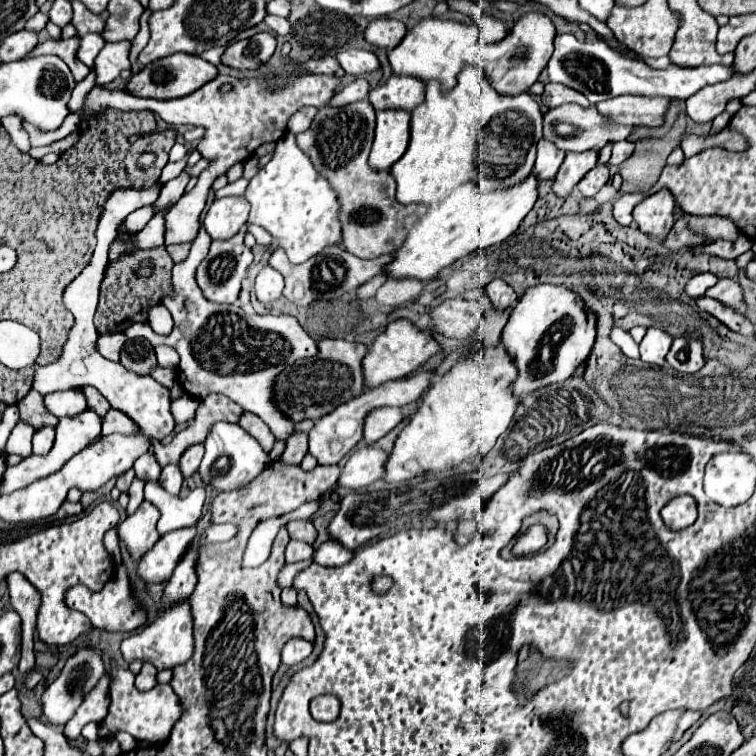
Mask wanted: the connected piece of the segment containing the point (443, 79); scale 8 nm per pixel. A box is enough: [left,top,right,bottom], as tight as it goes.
[388,17,478,91]

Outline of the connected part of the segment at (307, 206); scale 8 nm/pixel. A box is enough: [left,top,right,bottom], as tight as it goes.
[244,133,342,265]

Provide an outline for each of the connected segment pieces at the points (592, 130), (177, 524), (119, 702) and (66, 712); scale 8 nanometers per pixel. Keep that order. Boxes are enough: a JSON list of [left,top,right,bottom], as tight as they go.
[[544,105,634,151],[146,481,204,535],[98,663,182,745],[42,649,106,725]]

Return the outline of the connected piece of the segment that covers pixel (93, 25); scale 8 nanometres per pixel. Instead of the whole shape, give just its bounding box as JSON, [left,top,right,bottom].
[72,1,109,35]

